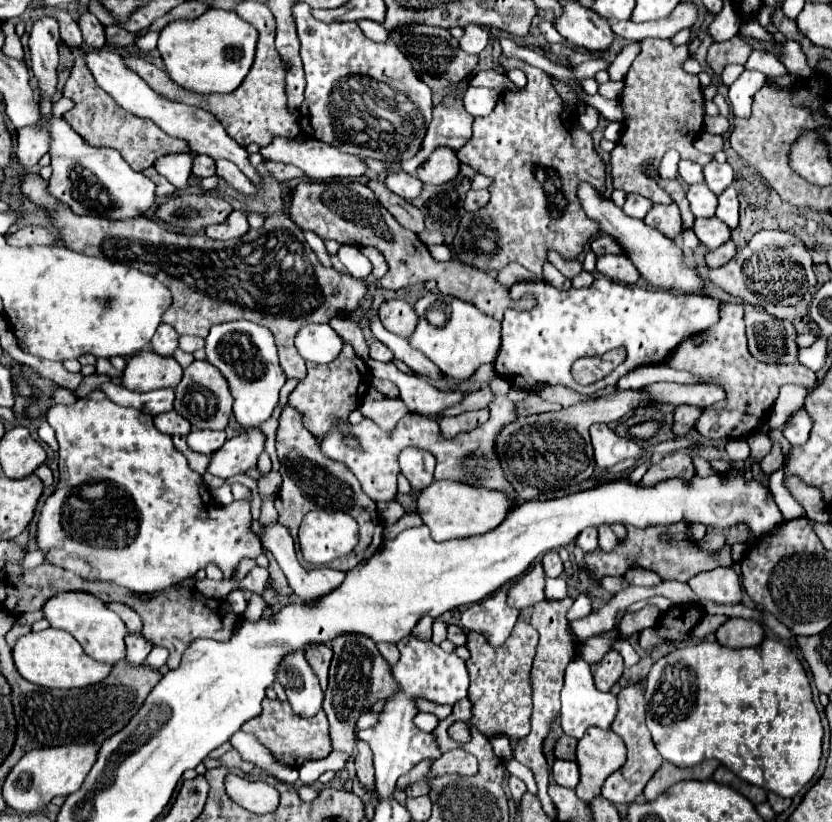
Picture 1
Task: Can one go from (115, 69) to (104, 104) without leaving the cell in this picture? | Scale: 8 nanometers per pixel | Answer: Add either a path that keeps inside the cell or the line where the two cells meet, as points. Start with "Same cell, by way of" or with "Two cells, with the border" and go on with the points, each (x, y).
Two cells, with the border (83, 57), (90, 73), (94, 76), (95, 82), (104, 91), (107, 91), (116, 100), (116, 103), (121, 105), (126, 111), (142, 117)

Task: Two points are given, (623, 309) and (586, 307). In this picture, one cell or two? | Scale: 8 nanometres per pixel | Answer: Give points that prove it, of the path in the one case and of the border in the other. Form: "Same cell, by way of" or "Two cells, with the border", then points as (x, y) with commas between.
Same cell, by way of (603, 320)

